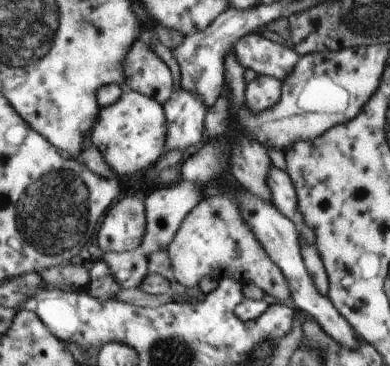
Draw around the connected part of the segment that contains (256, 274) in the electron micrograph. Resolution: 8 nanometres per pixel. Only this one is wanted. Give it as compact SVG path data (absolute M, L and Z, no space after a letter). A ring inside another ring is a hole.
M223 194L203 198L185 218L166 252L174 279L187 288L198 286L203 278L213 279L213 268L217 266L217 280L229 276L241 284L254 283L269 300L291 302L291 290L285 275L253 234L234 196Z

